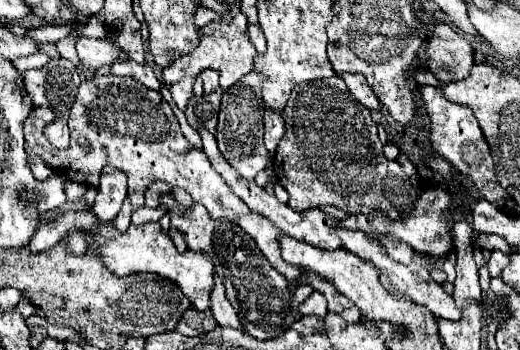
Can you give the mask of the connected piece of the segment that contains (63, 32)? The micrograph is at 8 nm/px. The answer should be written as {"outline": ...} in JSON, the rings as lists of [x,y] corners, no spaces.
{"outline":[[[41,26],[41,28],[29,30],[29,36],[35,38],[39,44],[57,42],[57,40],[69,36],[69,28],[67,26]]]}

